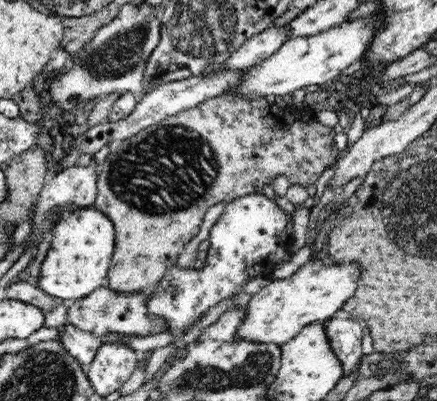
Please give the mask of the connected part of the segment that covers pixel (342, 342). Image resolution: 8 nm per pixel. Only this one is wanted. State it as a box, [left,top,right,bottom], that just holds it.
[322,314,362,377]

